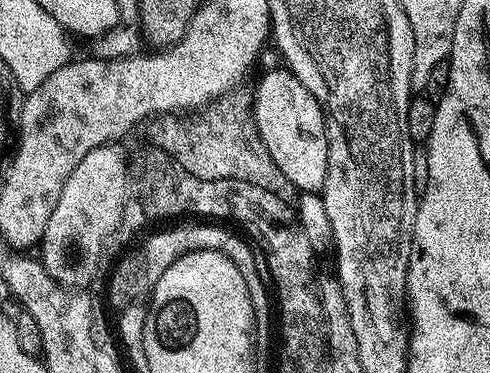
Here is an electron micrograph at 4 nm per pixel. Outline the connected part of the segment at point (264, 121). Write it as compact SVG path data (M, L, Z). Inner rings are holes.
M289 70L283 72L267 72L258 77L254 85L255 103L253 111L255 113L255 125L265 142L265 150L277 162L277 170L285 174L286 183L292 188L299 188L300 193L318 193L323 187L327 177L327 122L319 103L301 86L301 82Z

